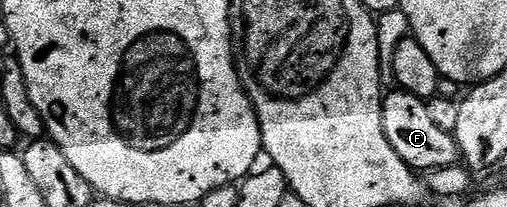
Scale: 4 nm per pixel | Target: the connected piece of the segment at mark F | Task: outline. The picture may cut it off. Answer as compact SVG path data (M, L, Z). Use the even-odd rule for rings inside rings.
M400 90L390 91L381 102L383 130L387 134L387 142L403 158L408 168L414 170L432 170L451 166L461 160L461 151L457 148L454 133L443 130L427 115L427 103L415 94ZM389 93L390 96L389 96Z

